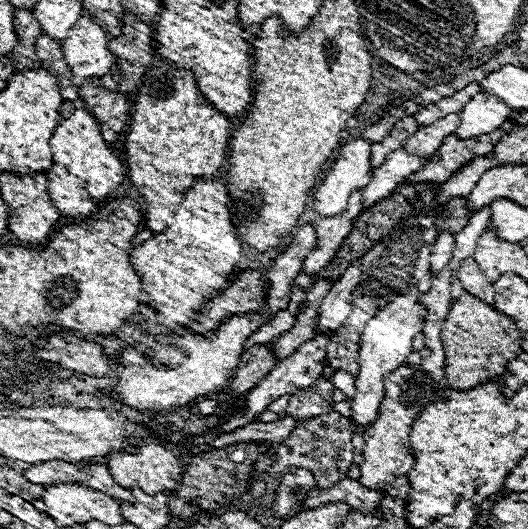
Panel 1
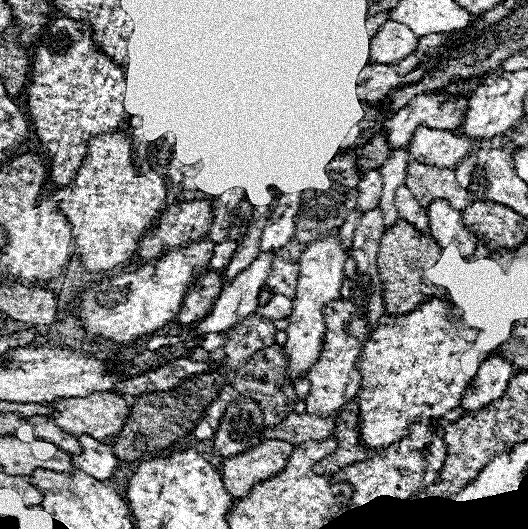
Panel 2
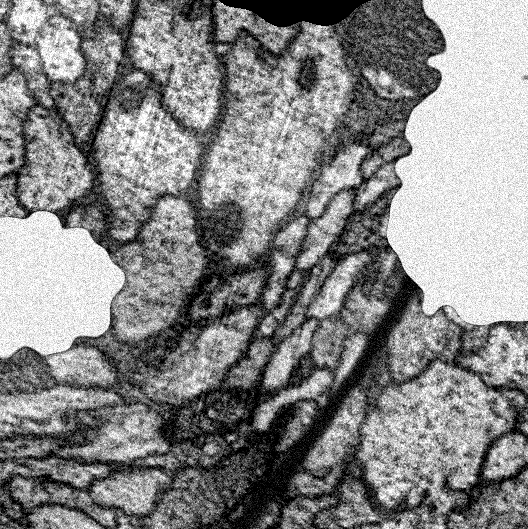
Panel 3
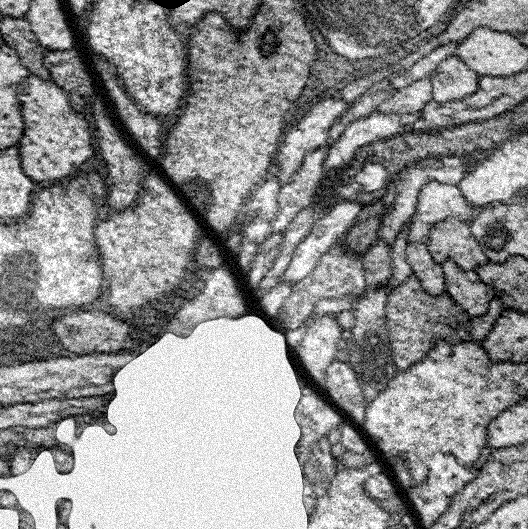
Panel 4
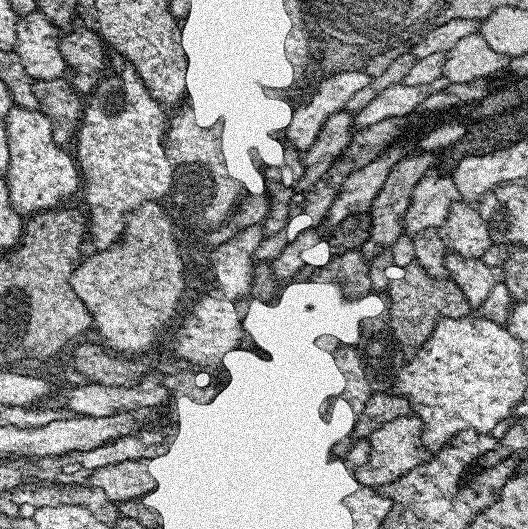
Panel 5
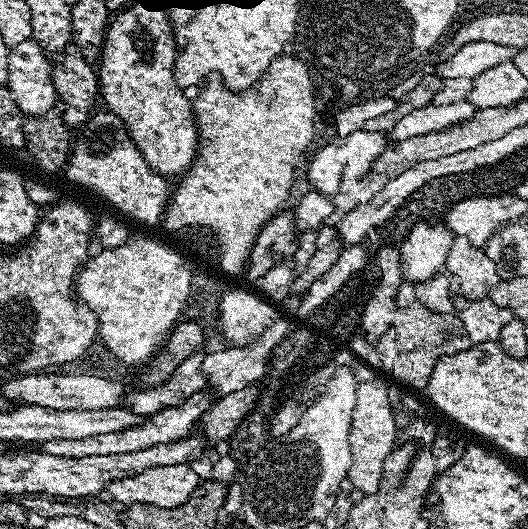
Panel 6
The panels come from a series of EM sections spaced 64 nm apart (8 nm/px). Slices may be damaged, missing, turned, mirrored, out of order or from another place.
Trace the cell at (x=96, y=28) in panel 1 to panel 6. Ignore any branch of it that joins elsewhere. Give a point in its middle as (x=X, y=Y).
(x=29, y=71)

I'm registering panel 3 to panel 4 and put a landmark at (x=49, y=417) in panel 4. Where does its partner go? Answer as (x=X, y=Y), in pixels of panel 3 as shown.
(x=53, y=452)

